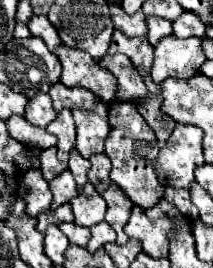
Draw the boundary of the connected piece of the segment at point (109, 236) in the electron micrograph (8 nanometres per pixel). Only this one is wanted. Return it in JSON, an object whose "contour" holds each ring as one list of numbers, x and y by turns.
{"contour":[[98,222,96,226,90,228,90,232,92,232,92,238,90,238,88,246,86,246,90,252,96,252,100,246,104,246,108,242,116,242,116,232,106,222]]}

